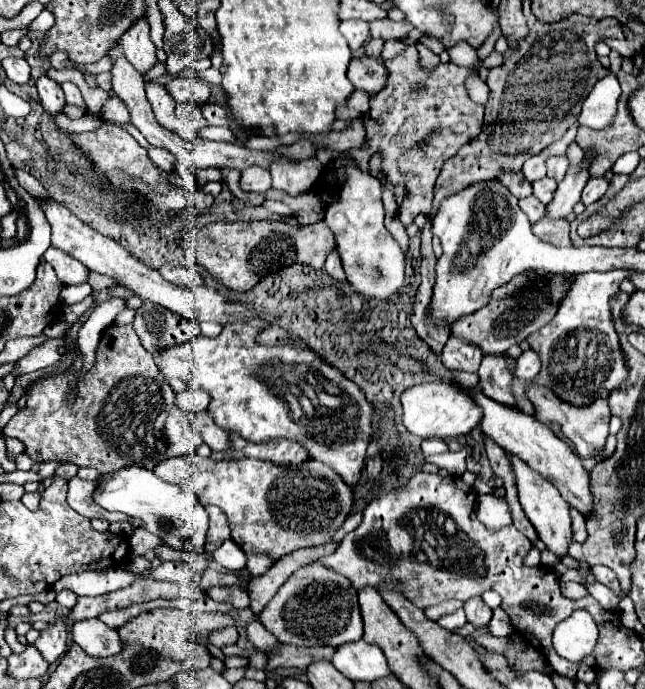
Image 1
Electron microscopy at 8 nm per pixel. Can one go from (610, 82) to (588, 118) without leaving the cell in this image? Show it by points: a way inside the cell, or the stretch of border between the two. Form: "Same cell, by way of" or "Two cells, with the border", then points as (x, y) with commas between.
Same cell, by way of (603, 103)

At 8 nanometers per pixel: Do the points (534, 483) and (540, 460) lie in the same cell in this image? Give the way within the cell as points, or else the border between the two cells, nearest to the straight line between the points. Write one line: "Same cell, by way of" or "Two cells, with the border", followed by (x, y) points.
Two cells, with the border (513, 455), (527, 462), (534, 472), (537, 472), (542, 478), (553, 484), (560, 491), (562, 498), (571, 507)

